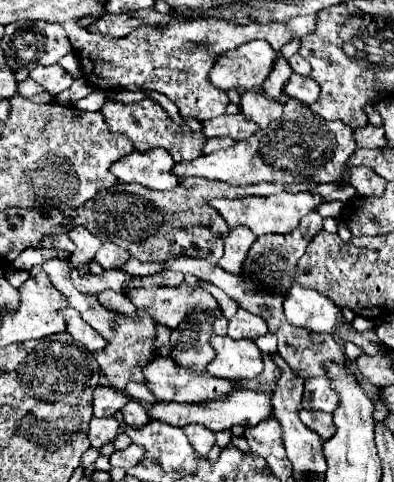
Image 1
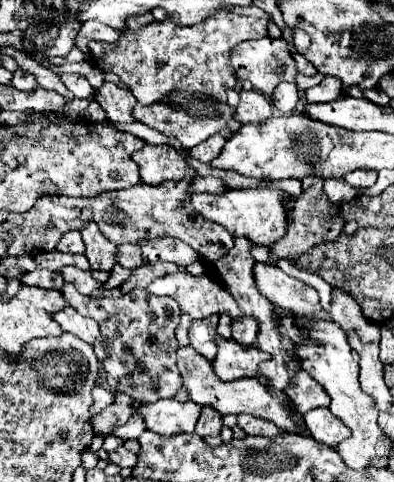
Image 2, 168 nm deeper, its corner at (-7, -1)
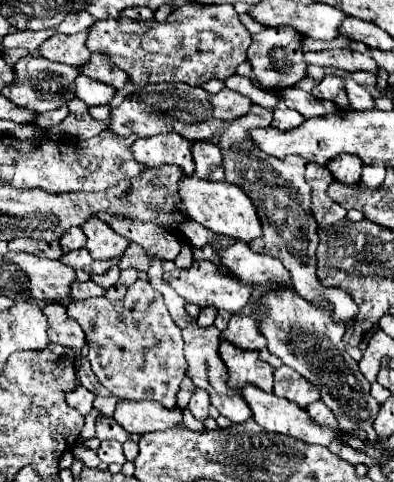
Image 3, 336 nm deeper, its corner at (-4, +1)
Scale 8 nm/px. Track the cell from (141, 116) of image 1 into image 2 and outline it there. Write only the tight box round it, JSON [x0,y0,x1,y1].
[95,83,136,123]

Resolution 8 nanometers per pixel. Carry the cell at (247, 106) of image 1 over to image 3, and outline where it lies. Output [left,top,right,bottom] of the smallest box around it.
[210,87,252,121]

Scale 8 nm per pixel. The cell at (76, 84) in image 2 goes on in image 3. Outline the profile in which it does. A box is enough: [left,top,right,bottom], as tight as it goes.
[76,75,116,105]

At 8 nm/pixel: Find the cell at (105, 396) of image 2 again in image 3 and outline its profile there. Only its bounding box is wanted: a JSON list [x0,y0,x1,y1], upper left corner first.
[64,385,94,415]

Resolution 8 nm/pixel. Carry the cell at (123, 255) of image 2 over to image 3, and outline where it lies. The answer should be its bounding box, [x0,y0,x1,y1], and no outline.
[120,243,150,271]

